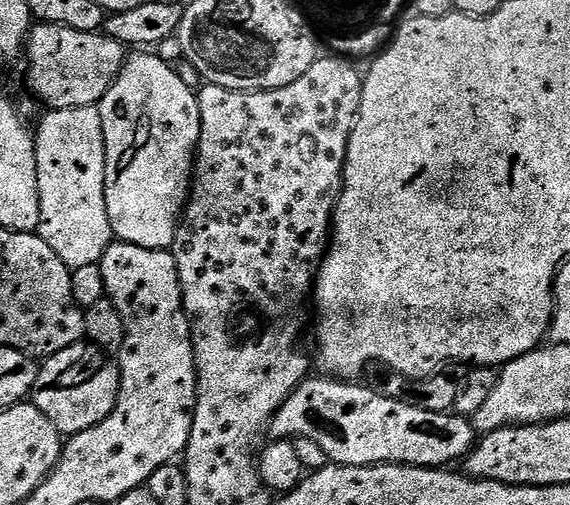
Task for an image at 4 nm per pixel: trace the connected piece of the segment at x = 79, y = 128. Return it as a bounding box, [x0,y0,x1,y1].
[37,105,115,270]

